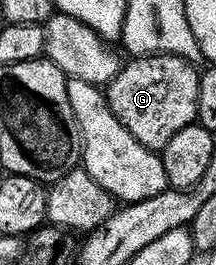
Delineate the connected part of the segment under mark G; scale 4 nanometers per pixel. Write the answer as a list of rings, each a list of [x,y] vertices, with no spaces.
[[[138,55],[122,66],[104,92],[111,113],[119,117],[131,137],[148,151],[160,153],[179,129],[197,119],[200,85],[198,68],[181,55]]]

